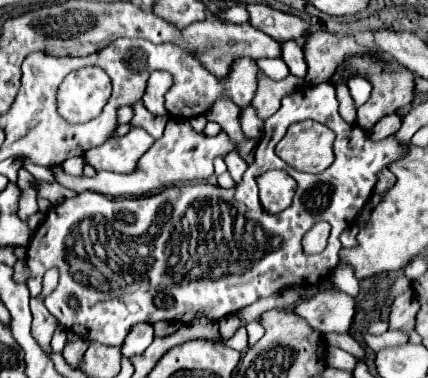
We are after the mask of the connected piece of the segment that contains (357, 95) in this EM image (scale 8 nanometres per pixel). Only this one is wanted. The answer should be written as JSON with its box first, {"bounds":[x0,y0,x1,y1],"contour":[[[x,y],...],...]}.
{"bounds":[347,76,371,108],"contour":[[[351,76],[347,80],[347,86],[351,90],[351,96],[355,100],[355,108],[363,106],[367,100],[369,100],[369,94],[371,94],[371,84],[367,84],[367,80],[363,80],[361,76]]]}

